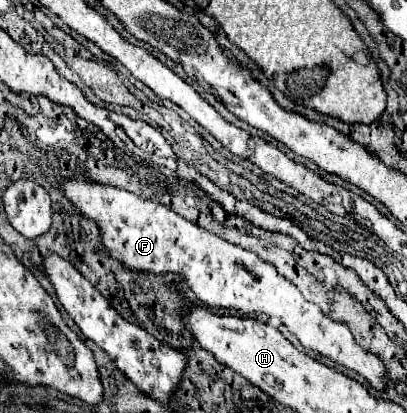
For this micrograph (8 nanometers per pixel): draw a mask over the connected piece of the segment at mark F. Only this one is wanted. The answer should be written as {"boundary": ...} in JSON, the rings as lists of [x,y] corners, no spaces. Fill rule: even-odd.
{"boundary":[[[63,180],[61,188],[83,216],[99,224],[105,248],[127,268],[155,274],[177,272],[187,280],[195,296],[213,308],[277,316],[307,350],[315,350],[333,362],[355,370],[373,388],[381,390],[385,386],[383,362],[361,350],[345,324],[331,320],[319,310],[319,306],[307,302],[301,292],[275,270],[275,266],[263,262],[253,252],[233,246],[175,214],[171,208],[153,200],[143,200],[127,190],[89,180]]]}

